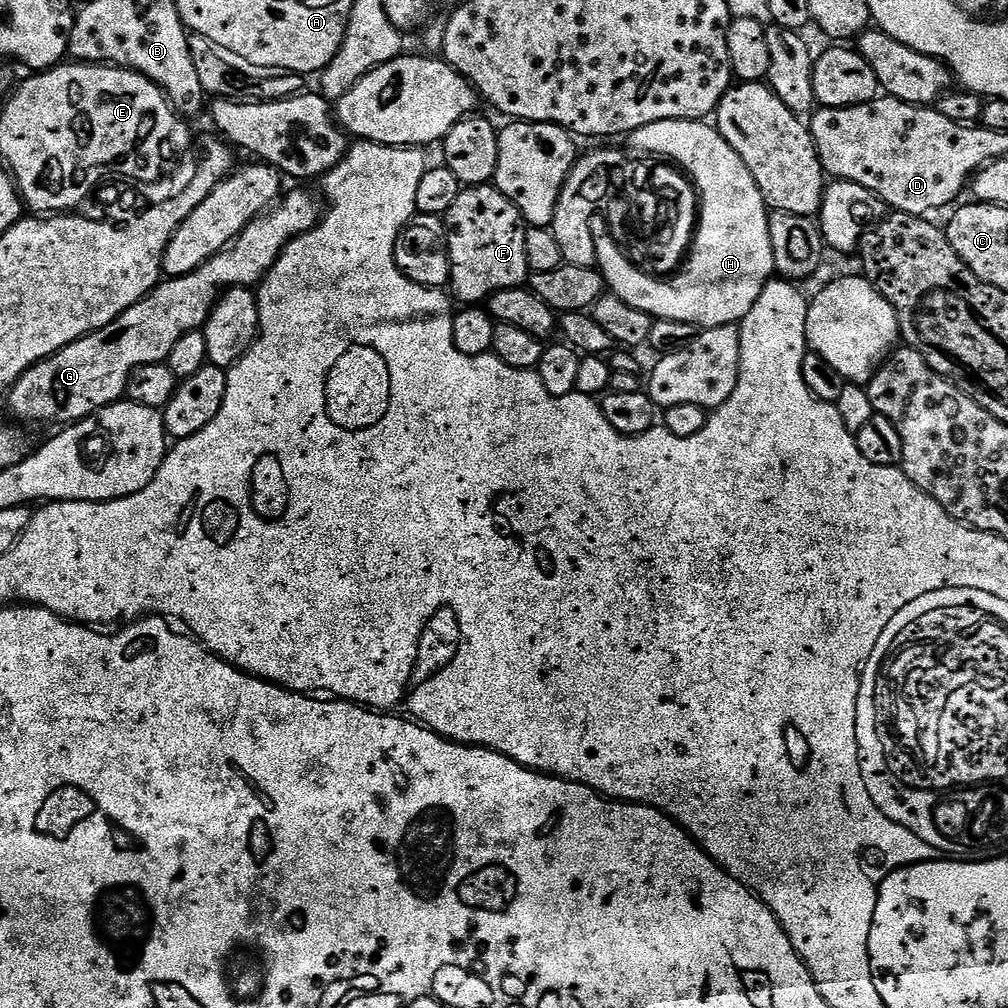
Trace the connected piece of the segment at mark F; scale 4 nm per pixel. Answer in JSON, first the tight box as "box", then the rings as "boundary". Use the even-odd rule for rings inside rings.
{"box":[446,183,529,305],"boundary":[[[491,183],[465,187],[446,213],[446,223],[452,259],[450,292],[461,305],[479,305],[496,292],[519,288],[529,279],[524,215]]]}

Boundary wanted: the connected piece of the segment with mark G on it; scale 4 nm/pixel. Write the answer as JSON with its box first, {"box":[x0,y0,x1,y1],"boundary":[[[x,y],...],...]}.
{"box":[7,186,322,426],"boundary":[[[296,186],[293,192],[285,191],[278,203],[263,216],[256,217],[242,230],[242,234],[232,241],[228,247],[214,258],[210,258],[198,270],[194,270],[185,276],[174,276],[157,284],[149,296],[130,306],[114,322],[110,322],[105,328],[99,328],[89,336],[76,340],[70,346],[66,346],[61,352],[56,352],[47,360],[39,360],[33,368],[26,370],[12,385],[7,397],[7,411],[21,425],[28,424],[60,424],[56,426],[71,426],[87,416],[92,416],[99,408],[105,408],[107,404],[115,404],[128,391],[128,380],[132,373],[137,372],[147,364],[163,364],[169,359],[174,346],[184,335],[191,332],[199,332],[212,317],[212,310],[216,307],[217,300],[230,288],[241,286],[256,286],[263,280],[265,274],[274,266],[274,262],[280,256],[280,252],[294,238],[306,234],[315,228],[322,219],[321,197],[307,192],[307,187]]]}

